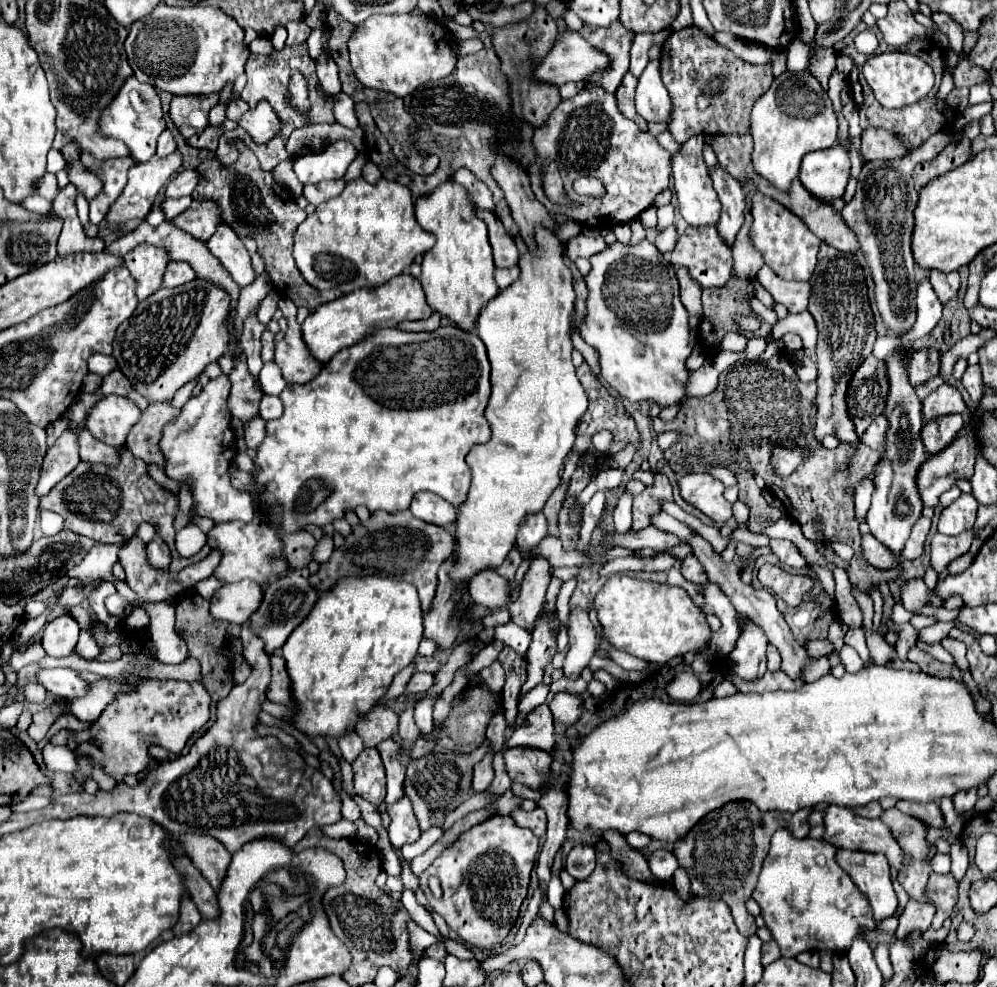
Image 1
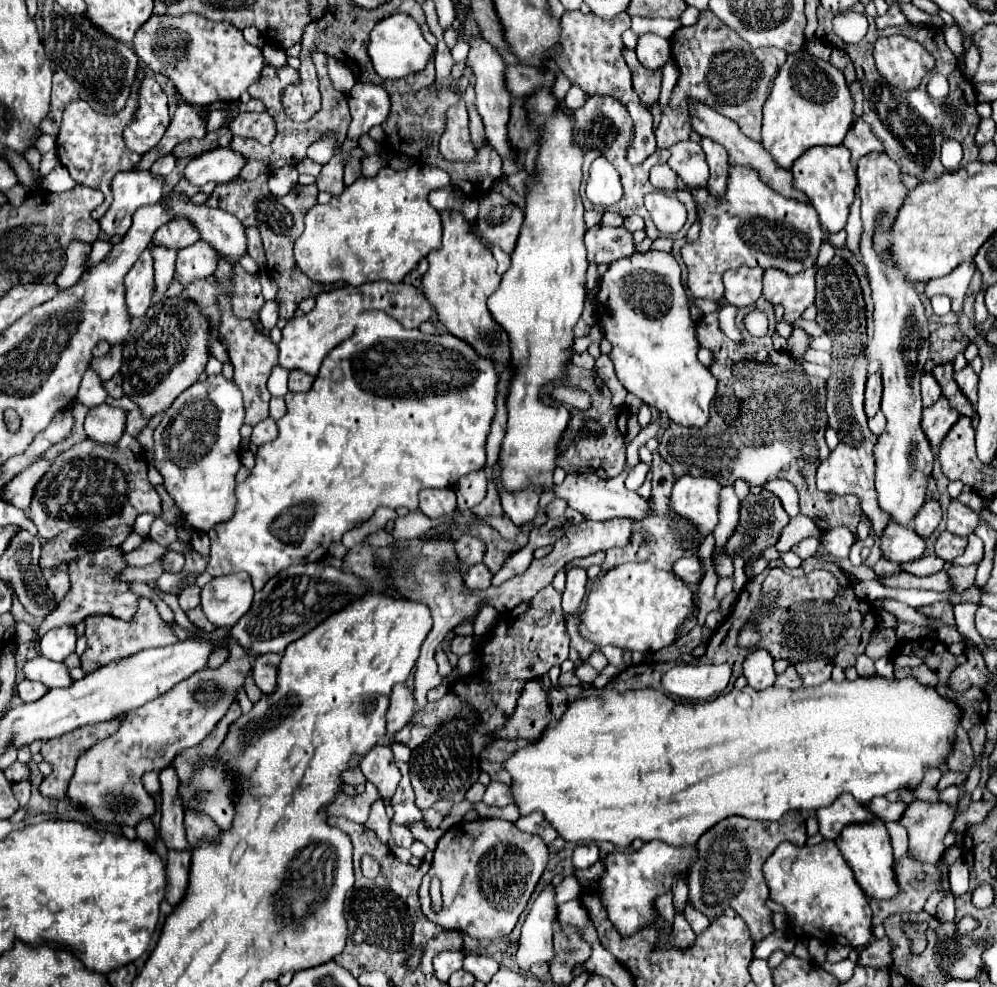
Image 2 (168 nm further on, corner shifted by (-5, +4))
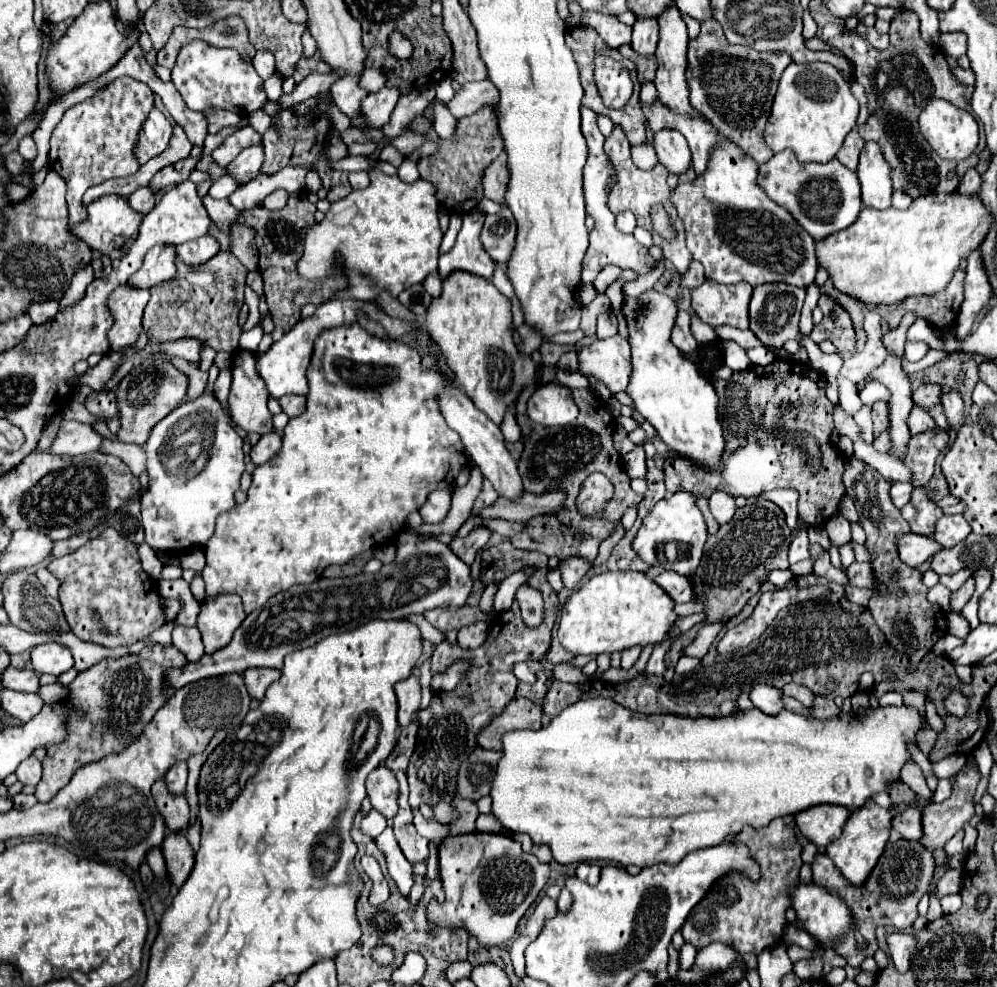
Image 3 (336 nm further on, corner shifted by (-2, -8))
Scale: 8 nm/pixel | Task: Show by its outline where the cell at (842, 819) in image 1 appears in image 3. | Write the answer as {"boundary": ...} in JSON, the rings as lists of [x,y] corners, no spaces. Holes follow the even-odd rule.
{"boundary":[[[818,804],[794,814],[794,820],[808,842],[816,846],[828,846],[842,834],[842,826],[848,816],[850,810],[844,806]]]}

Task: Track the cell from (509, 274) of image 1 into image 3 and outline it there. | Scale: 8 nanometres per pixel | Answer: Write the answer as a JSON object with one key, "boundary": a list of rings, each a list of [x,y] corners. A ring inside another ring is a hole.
{"boundary":[[[474,210],[470,214],[464,214],[462,218],[464,218],[462,230],[458,234],[454,248],[448,254],[440,256],[438,276],[444,280],[454,270],[462,270],[462,272],[470,272],[470,274],[476,274],[482,278],[490,278],[494,272],[494,264],[480,242],[484,214]]]}

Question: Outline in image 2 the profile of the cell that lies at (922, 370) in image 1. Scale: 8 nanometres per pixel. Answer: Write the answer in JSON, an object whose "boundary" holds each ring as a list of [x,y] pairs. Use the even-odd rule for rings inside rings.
{"boundary":[[[933,374],[923,376],[923,380],[921,380],[921,396],[923,396],[923,406],[931,406],[941,396],[941,386],[935,380]]]}

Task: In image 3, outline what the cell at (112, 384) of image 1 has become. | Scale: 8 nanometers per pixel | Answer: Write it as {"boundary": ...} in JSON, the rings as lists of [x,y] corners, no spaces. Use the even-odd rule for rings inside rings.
{"boundary":[[[100,390],[100,392],[92,392],[88,398],[86,398],[86,410],[92,414],[92,416],[98,416],[98,418],[114,418],[118,414],[116,410],[116,396],[114,392],[110,390]]]}

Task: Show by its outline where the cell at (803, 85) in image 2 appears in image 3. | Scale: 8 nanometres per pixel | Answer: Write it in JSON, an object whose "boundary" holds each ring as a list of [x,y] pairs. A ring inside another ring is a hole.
{"boundary":[[[792,62],[780,78],[778,92],[772,104],[772,114],[764,130],[764,140],[774,152],[782,152],[786,148],[794,150],[800,162],[828,162],[840,150],[846,134],[856,126],[858,110],[860,106],[854,94],[850,92],[850,84],[842,78],[842,74],[834,66],[824,64],[824,62],[810,62],[810,64]]]}

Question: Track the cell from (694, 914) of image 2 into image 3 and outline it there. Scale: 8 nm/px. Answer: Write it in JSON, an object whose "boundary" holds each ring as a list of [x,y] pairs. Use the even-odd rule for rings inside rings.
{"boundary":[[[684,944],[682,950],[680,950],[680,970],[688,970],[688,968],[692,968],[694,958],[696,958],[696,948]]]}

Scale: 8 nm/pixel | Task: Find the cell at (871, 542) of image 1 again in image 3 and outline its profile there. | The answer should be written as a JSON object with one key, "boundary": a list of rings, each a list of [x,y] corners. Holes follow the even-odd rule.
{"boundary":[[[904,534],[898,542],[898,550],[900,550],[900,558],[904,558],[904,562],[908,562],[908,566],[922,566],[926,560],[930,560],[936,552],[942,550],[942,546],[932,540],[930,536],[920,536],[920,534]]]}

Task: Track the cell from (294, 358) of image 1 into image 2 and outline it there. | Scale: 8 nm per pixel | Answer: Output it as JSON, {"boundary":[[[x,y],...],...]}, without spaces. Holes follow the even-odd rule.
{"boundary":[[[293,370],[289,374],[289,390],[291,392],[307,392],[311,388],[313,380],[315,380],[315,376],[311,376],[303,370]]]}

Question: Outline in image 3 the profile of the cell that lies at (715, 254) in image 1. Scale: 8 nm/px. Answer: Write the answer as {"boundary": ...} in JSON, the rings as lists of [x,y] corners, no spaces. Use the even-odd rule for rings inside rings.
{"boundary":[[[718,140],[718,144],[710,152],[706,172],[692,182],[678,184],[668,196],[678,212],[678,218],[684,222],[686,246],[692,252],[694,260],[704,266],[706,278],[720,284],[736,284],[744,280],[750,286],[758,286],[764,282],[810,286],[818,270],[814,256],[814,238],[792,216],[788,216],[788,210],[776,206],[764,194],[764,190],[760,190],[760,186],[756,184],[756,174],[758,164],[754,162],[754,158],[750,158],[750,154],[740,150],[740,146],[736,146],[732,140]]]}

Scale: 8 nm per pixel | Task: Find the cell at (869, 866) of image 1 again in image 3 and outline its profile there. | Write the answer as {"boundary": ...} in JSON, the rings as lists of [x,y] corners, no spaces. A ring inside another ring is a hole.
{"boundary":[[[868,800],[862,808],[858,808],[856,812],[850,814],[850,818],[844,824],[842,836],[826,846],[826,856],[832,858],[832,862],[844,874],[844,878],[848,878],[852,884],[860,886],[860,882],[864,882],[864,878],[868,878],[872,866],[876,866],[880,854],[884,852],[884,846],[890,836],[890,828],[892,828],[890,810],[884,810],[874,800]]]}

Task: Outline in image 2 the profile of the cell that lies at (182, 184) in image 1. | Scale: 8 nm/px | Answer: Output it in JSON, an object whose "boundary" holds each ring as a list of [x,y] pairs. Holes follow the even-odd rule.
{"boundary":[[[219,148],[193,158],[185,168],[185,178],[193,186],[203,186],[207,182],[221,184],[239,176],[243,164],[245,160],[239,154],[229,148]]]}

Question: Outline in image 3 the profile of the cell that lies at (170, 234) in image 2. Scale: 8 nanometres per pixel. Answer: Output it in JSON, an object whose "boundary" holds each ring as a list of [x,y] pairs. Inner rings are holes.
{"boundary":[[[154,246],[152,250],[148,250],[142,268],[128,278],[128,286],[152,288],[158,282],[172,280],[176,276],[174,260],[176,260],[174,246]]]}

